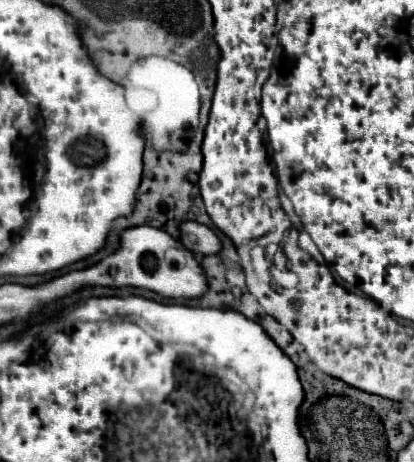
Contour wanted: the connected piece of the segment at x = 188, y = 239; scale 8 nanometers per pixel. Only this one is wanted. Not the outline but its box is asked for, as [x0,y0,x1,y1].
[180,223,222,255]

